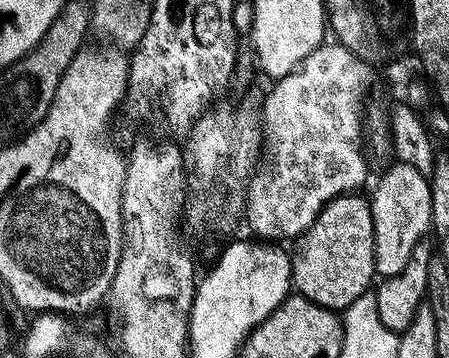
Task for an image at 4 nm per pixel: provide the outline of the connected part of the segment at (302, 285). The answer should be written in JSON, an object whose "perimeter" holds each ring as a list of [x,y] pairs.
{"perimeter":[[[348,192],[332,199],[323,207],[315,221],[293,244],[289,265],[295,292],[314,304],[337,313],[343,312],[358,297],[367,294],[376,272],[376,246],[371,202],[363,194]]]}

